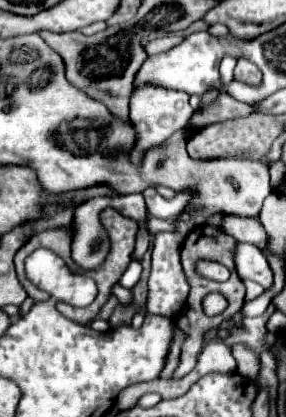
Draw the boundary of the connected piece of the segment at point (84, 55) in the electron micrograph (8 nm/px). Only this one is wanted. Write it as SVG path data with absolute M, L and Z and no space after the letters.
M134 17L124 25L110 25L92 37L86 37L78 31L76 33L42 31L40 35L54 51L58 51L58 55L62 55L64 67L66 67L66 79L70 79L74 87L78 87L92 99L98 99L100 103L104 103L112 111L114 117L128 121L132 81L134 81L136 71L148 57L142 45L142 37L144 33L146 35L154 33L150 31L150 27L152 27L150 21L142 21Z

